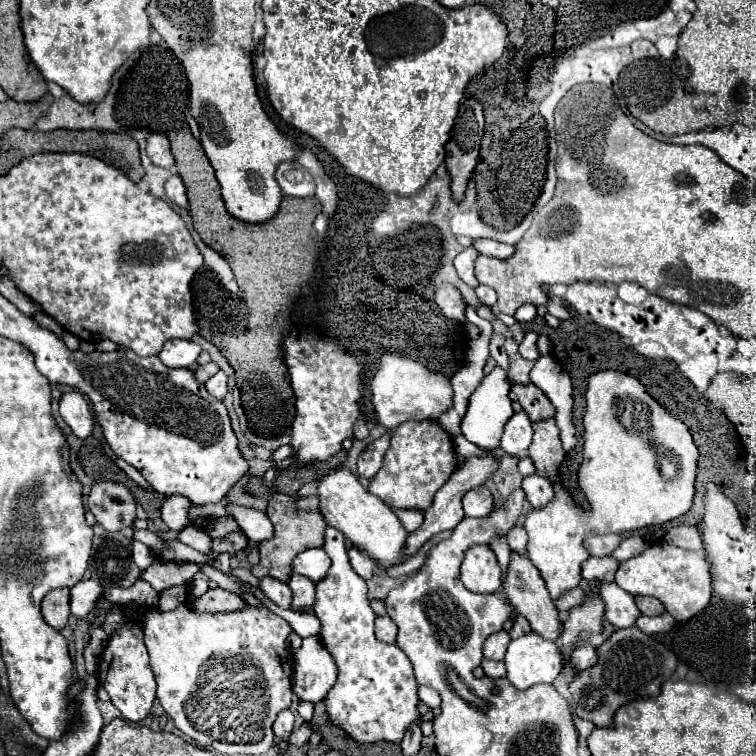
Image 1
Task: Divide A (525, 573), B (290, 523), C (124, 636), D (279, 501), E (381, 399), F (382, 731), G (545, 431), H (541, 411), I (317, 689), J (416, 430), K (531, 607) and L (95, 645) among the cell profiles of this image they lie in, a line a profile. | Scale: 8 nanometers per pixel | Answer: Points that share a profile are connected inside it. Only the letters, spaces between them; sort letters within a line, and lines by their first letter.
A K
B D
C
E
F
G
H
I
J
L

